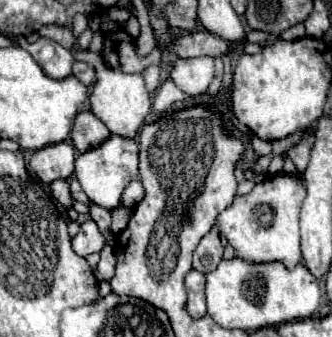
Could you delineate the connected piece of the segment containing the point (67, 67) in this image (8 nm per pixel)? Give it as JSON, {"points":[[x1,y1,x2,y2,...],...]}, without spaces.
{"points":[[39,37,35,43,27,45,27,51,33,55,33,59,41,65,41,69,53,77,53,79,63,79,71,75,73,67,73,55,69,49,61,47,57,41]]}

